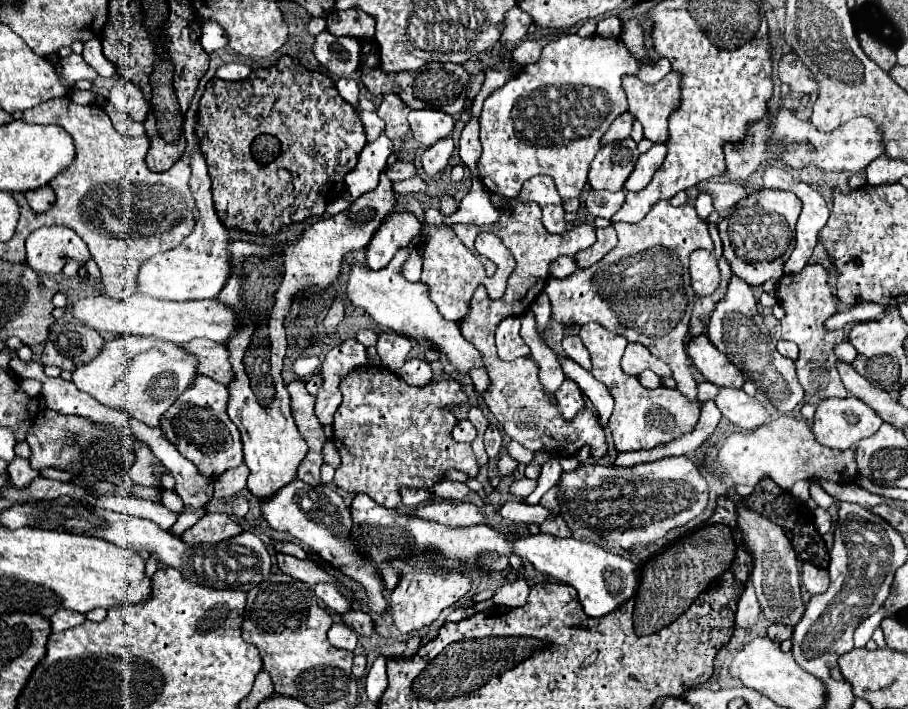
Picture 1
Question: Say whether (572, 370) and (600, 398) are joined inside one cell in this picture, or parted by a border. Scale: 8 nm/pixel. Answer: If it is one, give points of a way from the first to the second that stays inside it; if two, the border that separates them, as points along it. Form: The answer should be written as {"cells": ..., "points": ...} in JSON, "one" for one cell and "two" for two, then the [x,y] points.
{"cells":"one","points":[[589,383]]}

